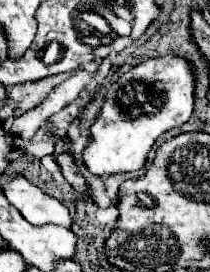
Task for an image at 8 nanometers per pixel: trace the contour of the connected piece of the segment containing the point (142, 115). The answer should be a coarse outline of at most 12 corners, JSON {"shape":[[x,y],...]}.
{"shape":[[176,55],[108,87],[82,163],[138,171],[154,141],[186,123],[194,75]]}

